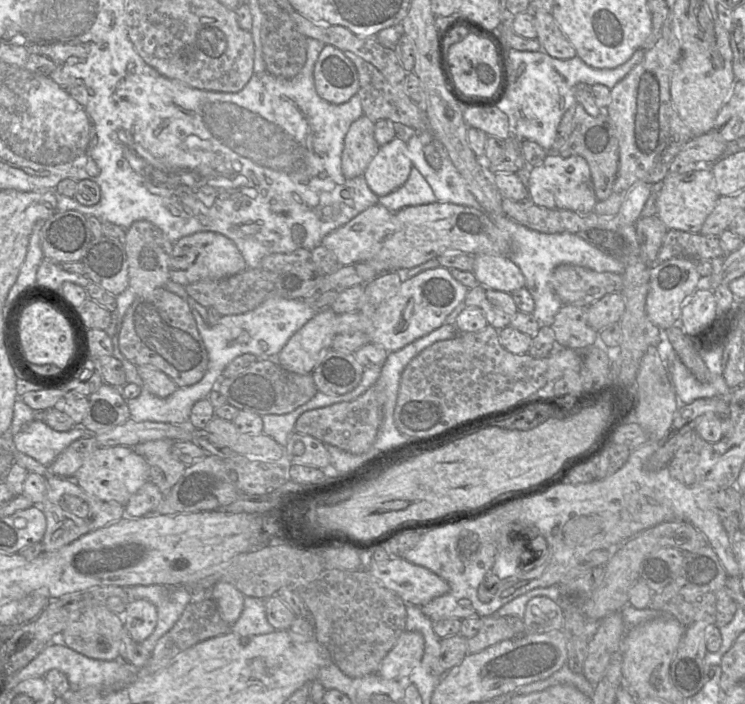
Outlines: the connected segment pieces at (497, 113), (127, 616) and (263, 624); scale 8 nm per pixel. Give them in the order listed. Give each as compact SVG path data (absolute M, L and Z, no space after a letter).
M466 107L463 119L468 127L484 131L488 136L502 140L509 138L509 119L506 113L496 107Z
M134 600L122 616L124 627L137 643L145 641L155 630L158 614L156 607L147 600Z
M245 596L242 613L231 631L241 637L274 632L275 628L266 617L264 598Z

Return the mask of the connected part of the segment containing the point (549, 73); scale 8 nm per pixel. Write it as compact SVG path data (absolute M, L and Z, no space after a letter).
M506 48L508 88L506 96L511 102L515 117L515 137L539 144L548 153L556 137L557 128L564 113L575 103L575 86L583 82L589 85L603 84L612 89L644 57L645 50L638 49L624 64L613 68L593 68L579 56L570 59L557 59L543 50L519 51Z

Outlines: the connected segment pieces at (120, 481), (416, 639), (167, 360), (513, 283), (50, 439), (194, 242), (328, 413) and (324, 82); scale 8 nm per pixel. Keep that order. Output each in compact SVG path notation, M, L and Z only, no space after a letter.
M98 447L75 473L74 481L92 497L106 502L115 501L125 506L129 499L149 481L149 466L131 447Z
M405 630L380 664L377 674L387 680L409 676L424 654L424 637L418 631Z
M157 288L149 294L136 296L123 317L118 344L120 352L132 364L135 366L153 365L169 376L177 387L195 384L202 379L208 368L208 352L189 305L164 288Z
M475 255L473 273L479 284L493 290L512 293L525 287L525 277L521 270L507 256Z
M21 398L14 403L13 417L9 435L15 448L33 458L42 465L49 466L55 458L63 452L72 442L87 435L93 435L81 425L75 425L71 430L65 432L55 431L42 419L37 418L37 412L26 405Z
M196 232L173 243L169 262L171 281L187 286L199 281L211 281L238 274L247 269L247 264L233 241L220 233Z
M375 385L356 399L335 403L302 413L295 424L295 431L311 435L324 444L330 444L353 454L366 452L374 443L382 423L382 409L377 399Z
M325 45L314 66L314 85L320 98L332 104L347 102L359 89L353 62L332 45Z

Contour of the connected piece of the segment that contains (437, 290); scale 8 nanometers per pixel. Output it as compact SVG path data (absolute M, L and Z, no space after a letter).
M429 269L401 282L398 289L383 301L372 315L358 311L338 314L334 320L334 331L335 334L361 331L369 337L370 343L382 346L388 352L397 351L443 325L446 317L456 306L464 302L468 290L451 275L449 269Z

